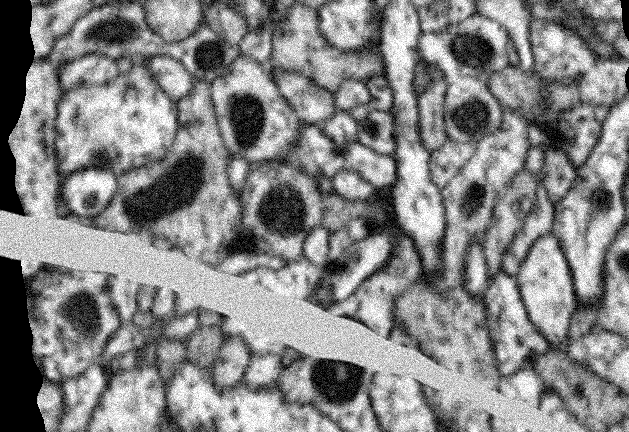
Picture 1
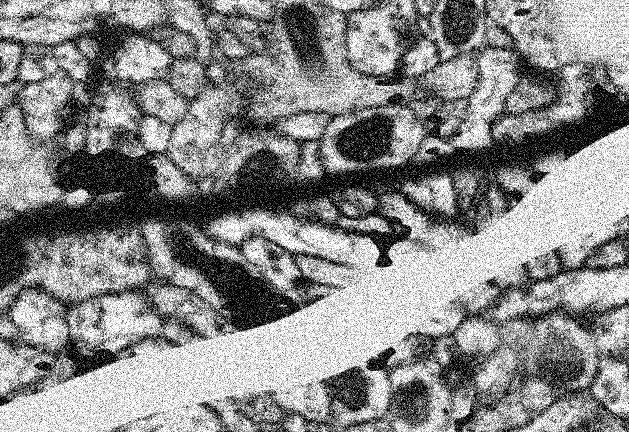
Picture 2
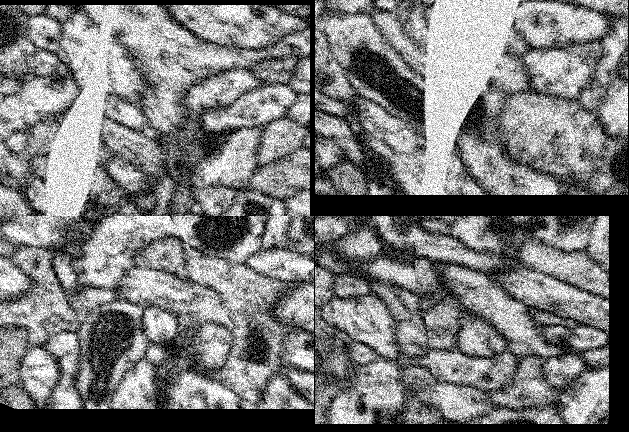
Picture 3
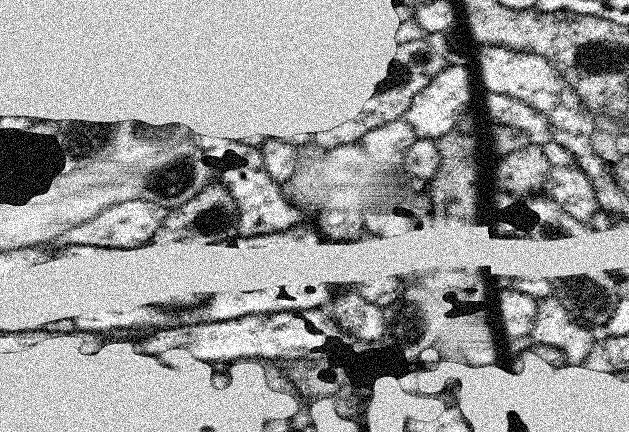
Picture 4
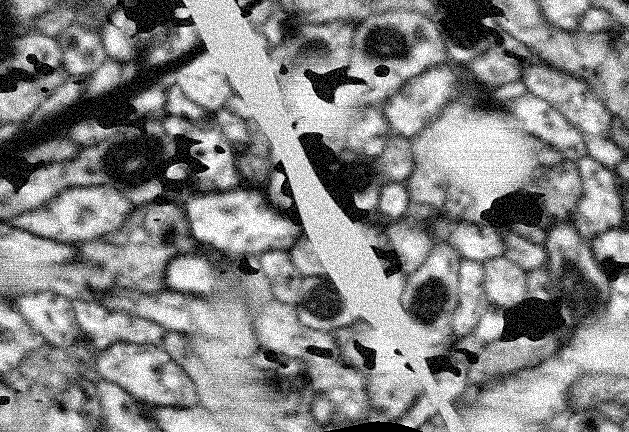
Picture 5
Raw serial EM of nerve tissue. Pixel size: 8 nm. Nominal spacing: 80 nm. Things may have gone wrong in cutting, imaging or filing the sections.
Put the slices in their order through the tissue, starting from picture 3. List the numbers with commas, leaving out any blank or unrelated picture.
3, 2, 1, 5, 4

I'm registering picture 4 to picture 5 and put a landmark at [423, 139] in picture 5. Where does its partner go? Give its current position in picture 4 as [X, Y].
[449, 139]

